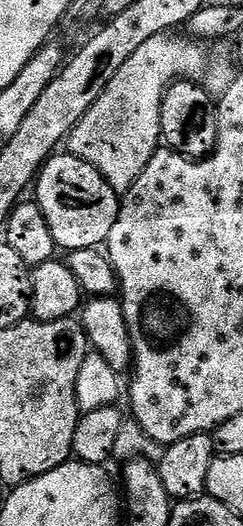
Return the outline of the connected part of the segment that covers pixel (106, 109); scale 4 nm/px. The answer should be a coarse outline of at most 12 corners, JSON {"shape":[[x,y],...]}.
{"shape":[[146,39],[66,138],[117,195],[158,152],[160,108],[205,46]]}

